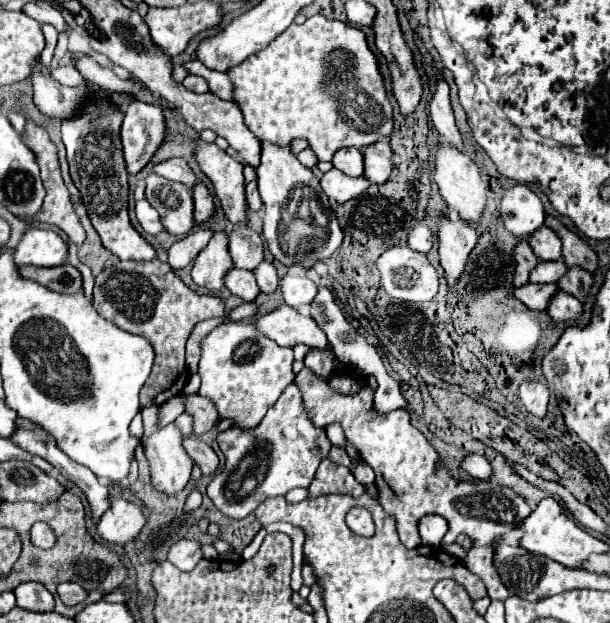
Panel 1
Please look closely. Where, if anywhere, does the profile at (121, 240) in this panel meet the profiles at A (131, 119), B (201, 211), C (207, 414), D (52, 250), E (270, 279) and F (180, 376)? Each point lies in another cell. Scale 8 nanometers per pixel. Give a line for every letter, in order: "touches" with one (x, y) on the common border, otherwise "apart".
A: touches (121, 145)
B: apart
C: apart
D: apart
E: apart
F: touches (136, 260)

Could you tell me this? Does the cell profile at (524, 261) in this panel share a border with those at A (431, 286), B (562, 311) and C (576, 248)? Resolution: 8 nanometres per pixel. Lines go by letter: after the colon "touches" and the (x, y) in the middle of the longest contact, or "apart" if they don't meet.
A: apart
B: apart
C: apart

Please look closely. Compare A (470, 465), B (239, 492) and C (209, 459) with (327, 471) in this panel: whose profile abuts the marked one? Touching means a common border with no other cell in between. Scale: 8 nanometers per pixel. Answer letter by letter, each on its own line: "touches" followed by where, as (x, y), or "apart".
A: apart
B: touches (316, 471)
C: apart

